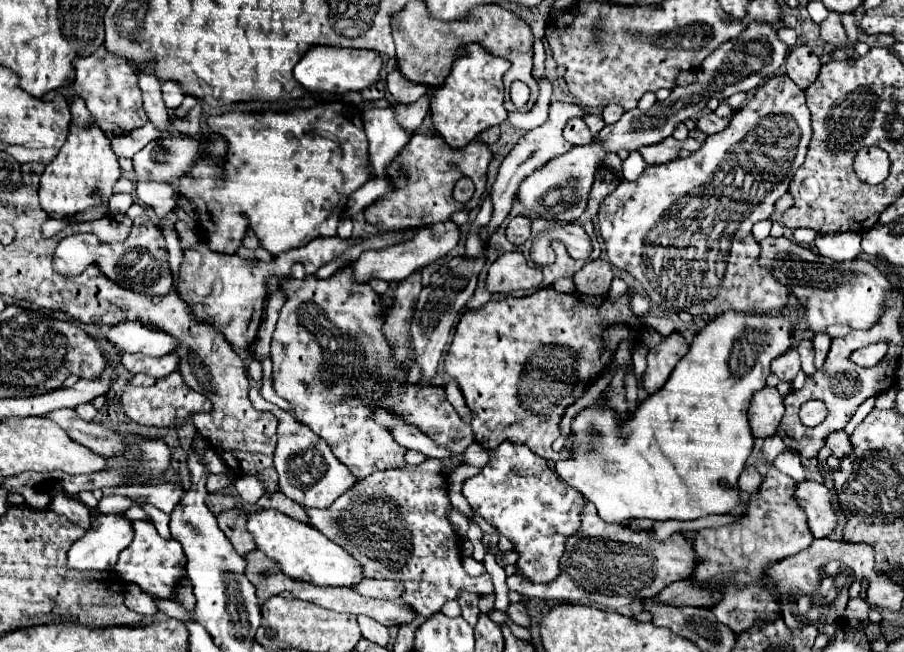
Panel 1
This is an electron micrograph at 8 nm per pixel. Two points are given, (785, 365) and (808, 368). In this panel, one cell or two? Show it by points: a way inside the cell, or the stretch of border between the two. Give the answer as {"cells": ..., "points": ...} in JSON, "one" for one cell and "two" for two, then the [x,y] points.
{"cells":"two","points":[[795,345],[797,351],[799,352],[802,370]]}

